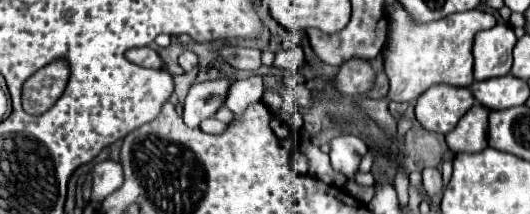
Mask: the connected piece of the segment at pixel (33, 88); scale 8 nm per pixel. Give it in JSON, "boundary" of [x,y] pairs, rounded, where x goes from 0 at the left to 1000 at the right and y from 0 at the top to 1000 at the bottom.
{"boundary":[[[100,285],[74,322],[43,397],[43,509],[58,537],[85,528],[123,425],[130,313],[123,285]]]}

